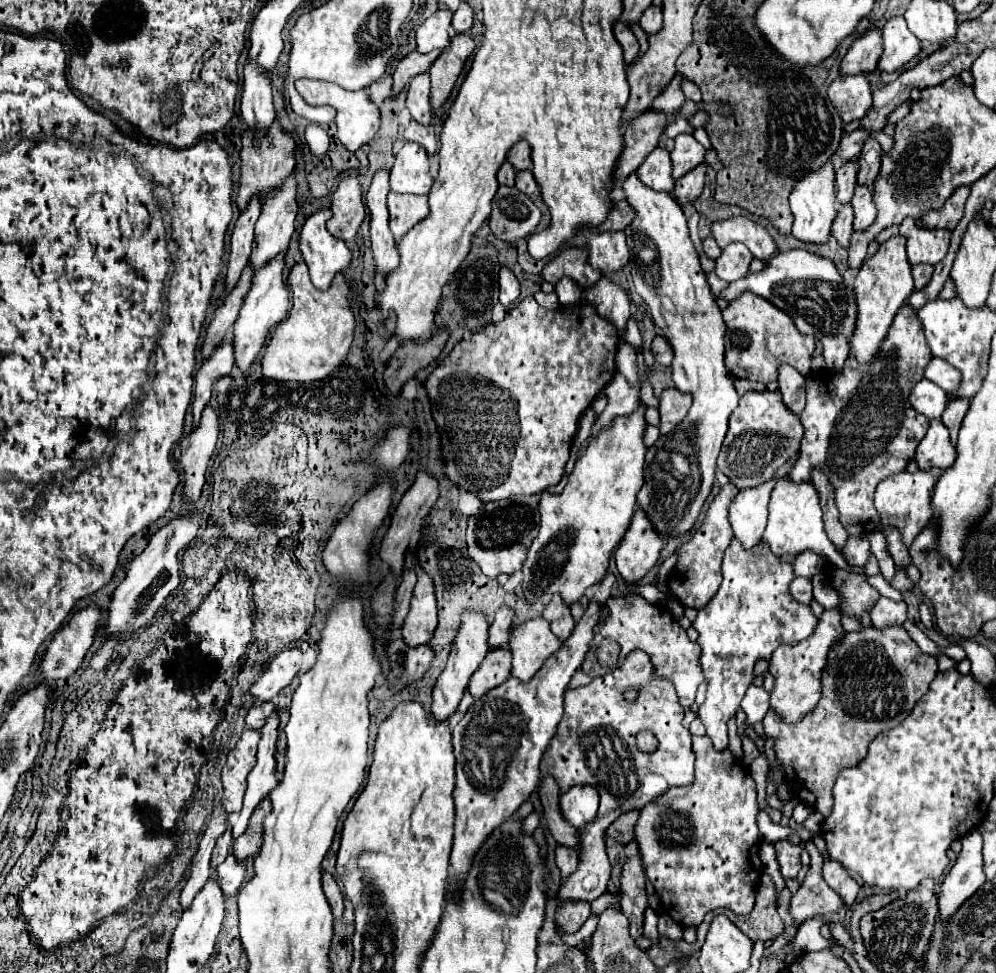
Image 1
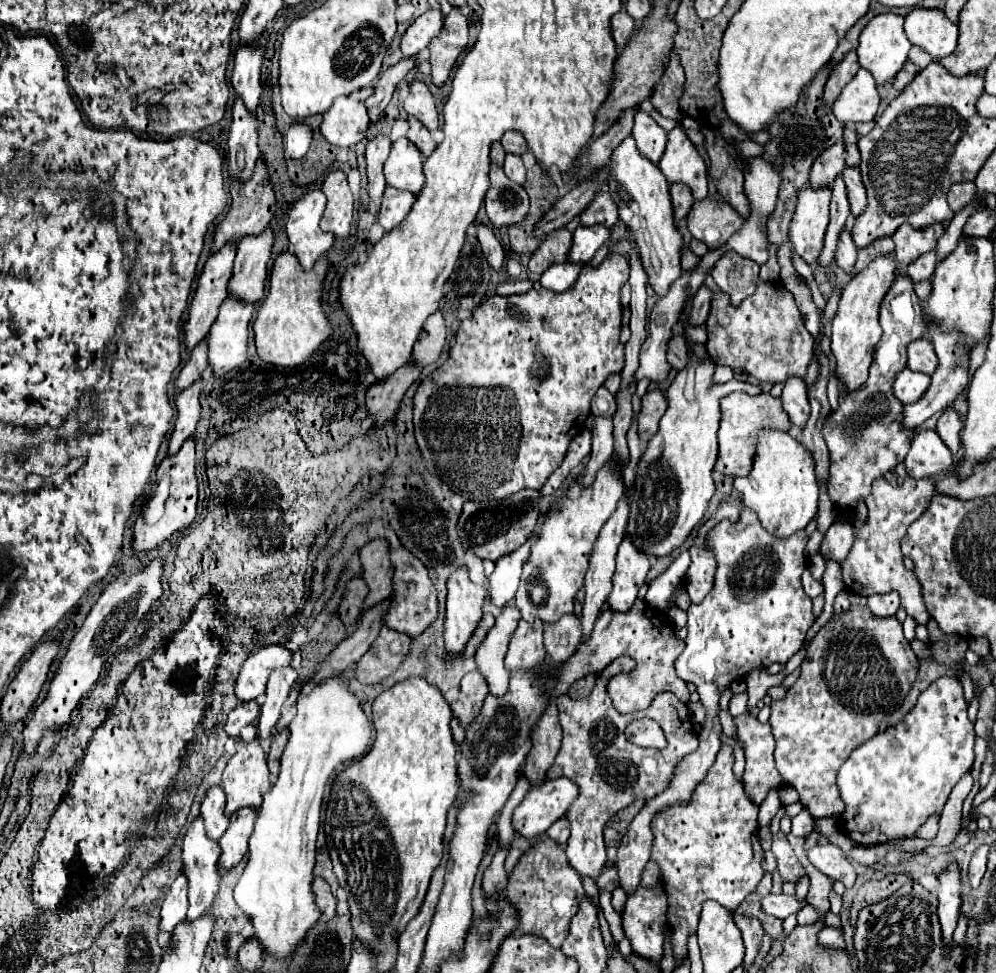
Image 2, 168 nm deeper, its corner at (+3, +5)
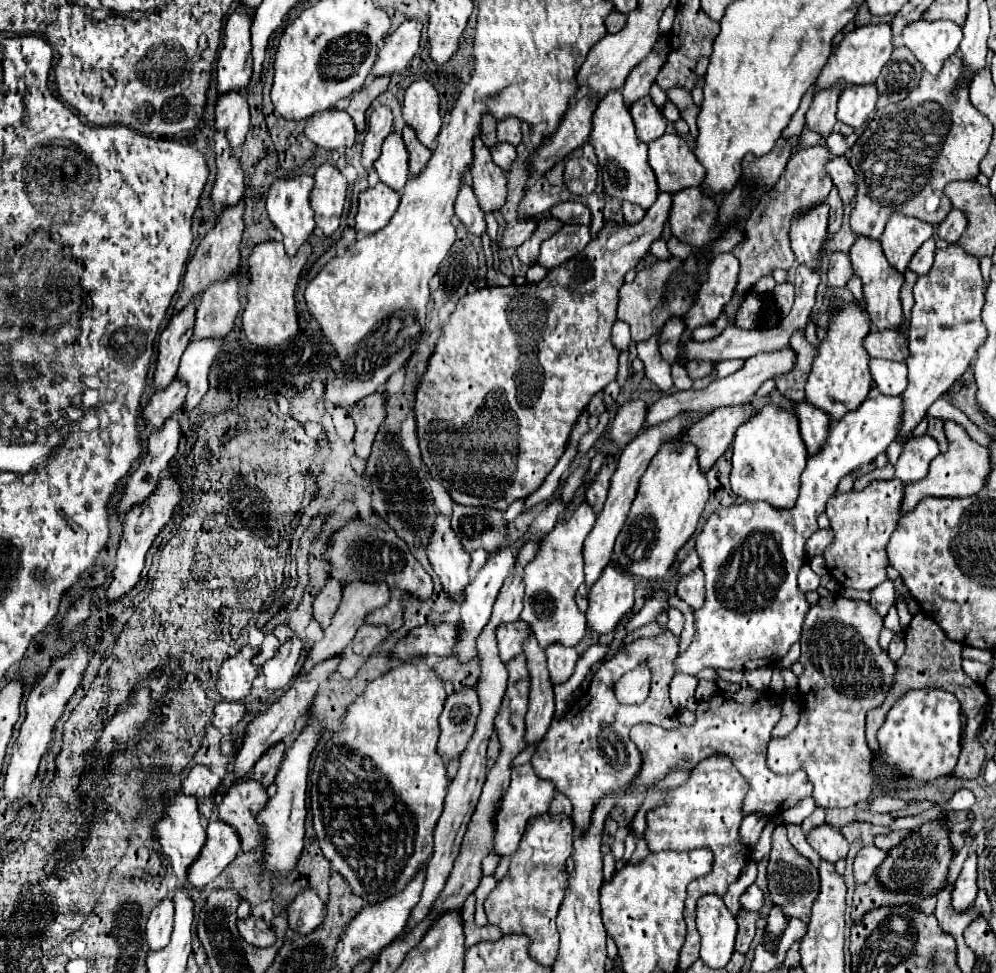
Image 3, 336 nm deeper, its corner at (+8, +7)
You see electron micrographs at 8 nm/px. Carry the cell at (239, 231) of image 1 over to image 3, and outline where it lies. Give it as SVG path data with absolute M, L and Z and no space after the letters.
M194 298L190 304L186 304L186 308L176 312L160 336L160 354L158 354L156 374L154 374L156 390L170 384L178 372L180 356L186 350L186 344L190 342L194 334L194 320L196 320L198 304L200 304L200 298Z

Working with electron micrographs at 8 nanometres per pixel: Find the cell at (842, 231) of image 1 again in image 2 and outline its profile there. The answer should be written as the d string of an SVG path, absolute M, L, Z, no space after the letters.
M849 228L843 230L843 234L839 236L839 246L837 246L837 252L835 252L835 262L841 270L845 270L847 274L853 272L853 266L857 262L857 246L853 244L851 240L851 234L849 234Z

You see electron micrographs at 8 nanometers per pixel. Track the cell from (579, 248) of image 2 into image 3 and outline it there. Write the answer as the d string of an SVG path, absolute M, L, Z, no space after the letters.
M564 224L556 232L556 236L552 236L550 240L546 240L546 244L542 244L540 264L546 266L546 268L562 266L566 260L580 254L582 248L586 248L590 240L592 238L590 238L590 228L588 226Z

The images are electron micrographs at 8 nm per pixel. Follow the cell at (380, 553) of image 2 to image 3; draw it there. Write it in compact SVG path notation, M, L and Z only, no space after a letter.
M350 582L350 584L346 584L346 586L344 586L342 604L340 604L338 612L334 614L334 620L332 620L332 624L324 630L324 638L312 646L312 650L310 650L310 654L308 654L308 662L304 664L302 672L306 672L306 670L312 668L314 664L318 664L318 662L322 662L322 660L326 660L326 658L330 658L330 656L340 654L340 652L346 648L346 644L350 644L350 640L354 638L356 630L366 622L366 616L368 616L372 610L384 606L384 604L388 602L388 598L390 598L390 588L388 588L388 584L382 584L382 582L374 582L374 584L368 584L368 582Z

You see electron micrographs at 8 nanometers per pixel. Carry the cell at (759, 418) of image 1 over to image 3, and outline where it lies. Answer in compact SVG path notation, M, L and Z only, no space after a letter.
M746 402L740 406L718 408L692 424L688 436L684 436L684 442L696 444L698 462L704 472L708 472L732 446L736 428L756 414L758 410Z

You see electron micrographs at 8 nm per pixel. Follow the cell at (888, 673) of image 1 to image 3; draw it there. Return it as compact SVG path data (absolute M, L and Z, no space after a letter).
M844 596L820 598L804 620L800 638L800 662L804 666L804 674L798 678L800 720L790 734L772 738L768 742L768 766L774 774L792 774L802 768L808 774L808 780L814 784L812 798L820 808L848 808L872 796L870 780L866 776L872 750L864 738L864 718L872 708L882 704L894 684L894 676L898 674L898 664L878 642L882 628L884 618L878 616L868 602L848 600Z

